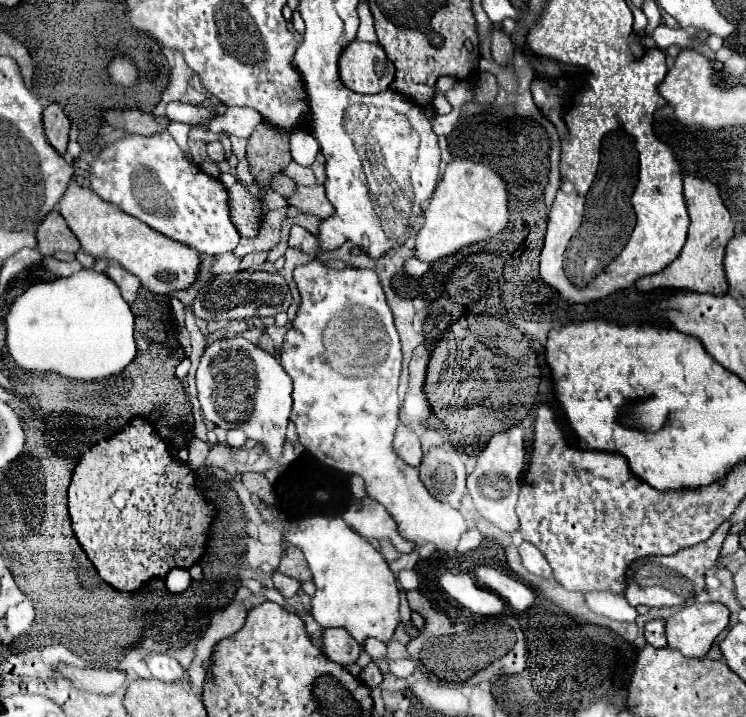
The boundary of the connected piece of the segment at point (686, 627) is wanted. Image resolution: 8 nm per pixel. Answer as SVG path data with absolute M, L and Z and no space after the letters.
M694 602L690 606L684 606L682 610L672 614L670 618L666 618L668 646L680 650L684 656L702 658L702 656L708 654L716 636L728 626L728 618L730 618L730 610L720 602L706 602L706 604Z

